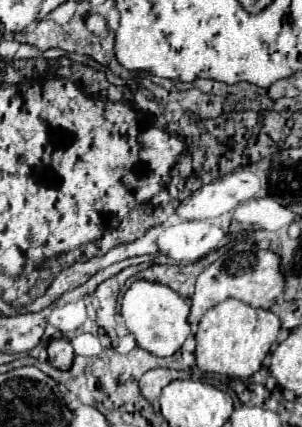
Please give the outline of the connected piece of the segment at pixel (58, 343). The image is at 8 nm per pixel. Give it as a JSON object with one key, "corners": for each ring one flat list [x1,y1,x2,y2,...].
{"corners":[[60,337,60,339,52,339,48,343,48,361,58,367,58,369,70,369,74,359,74,349,70,345,68,339]]}

